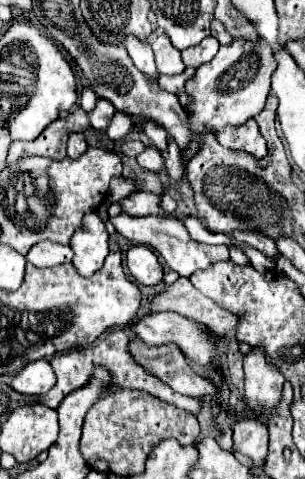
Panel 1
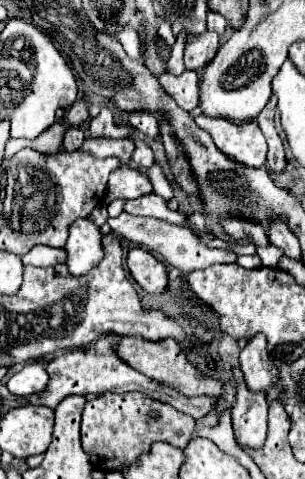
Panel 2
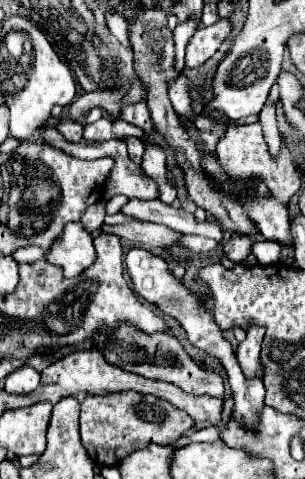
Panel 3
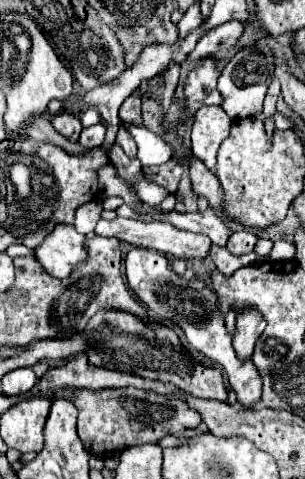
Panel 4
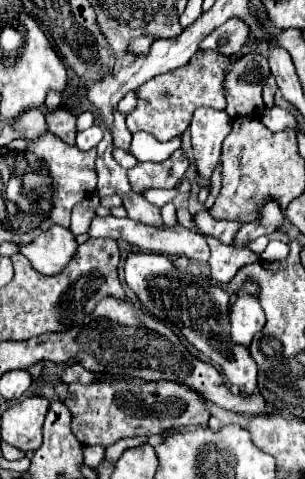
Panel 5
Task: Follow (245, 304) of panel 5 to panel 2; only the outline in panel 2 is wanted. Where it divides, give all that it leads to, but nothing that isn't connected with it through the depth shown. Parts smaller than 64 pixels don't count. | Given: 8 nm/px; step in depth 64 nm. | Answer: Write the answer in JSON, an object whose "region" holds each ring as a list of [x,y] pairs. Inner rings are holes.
{"region":[[[258,334],[248,342],[248,346],[240,352],[240,370],[244,374],[244,382],[252,392],[264,392],[276,388],[278,384],[278,368],[272,364],[266,338]]]}

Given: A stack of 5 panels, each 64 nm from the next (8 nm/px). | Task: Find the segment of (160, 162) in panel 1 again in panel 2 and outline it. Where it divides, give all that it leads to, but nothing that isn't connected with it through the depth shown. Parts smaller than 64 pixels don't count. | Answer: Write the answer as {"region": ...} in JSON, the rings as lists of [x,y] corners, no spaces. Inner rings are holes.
{"region":[[[134,140],[134,144],[136,144],[136,150],[134,150],[134,154],[132,154],[132,160],[134,160],[136,164],[144,166],[144,168],[154,166],[156,158],[154,158],[152,148],[150,148],[150,146],[146,146],[146,142],[142,142],[142,140]]]}

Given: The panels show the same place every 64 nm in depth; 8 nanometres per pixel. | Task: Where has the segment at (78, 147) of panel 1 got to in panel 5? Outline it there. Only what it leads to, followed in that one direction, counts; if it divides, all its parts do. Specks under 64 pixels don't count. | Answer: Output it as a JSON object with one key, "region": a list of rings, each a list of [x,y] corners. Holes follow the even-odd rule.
{"region":[[[68,110],[46,112],[46,122],[48,122],[48,130],[54,136],[58,136],[62,142],[66,144],[76,142],[76,116],[74,114],[70,114]]]}

